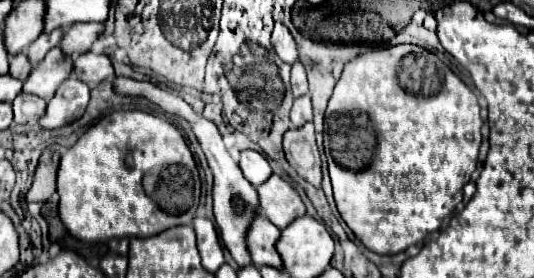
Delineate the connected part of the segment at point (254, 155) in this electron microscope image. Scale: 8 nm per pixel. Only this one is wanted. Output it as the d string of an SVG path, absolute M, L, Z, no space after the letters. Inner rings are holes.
M247 150L240 155L239 166L245 174L245 178L253 184L253 186L259 186L263 184L265 180L269 180L269 176L273 174L267 158L263 158L259 152L255 150Z

